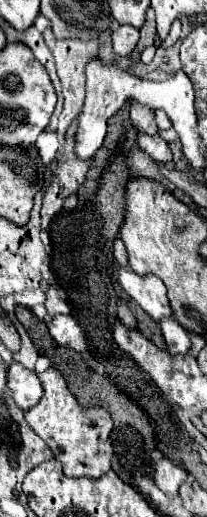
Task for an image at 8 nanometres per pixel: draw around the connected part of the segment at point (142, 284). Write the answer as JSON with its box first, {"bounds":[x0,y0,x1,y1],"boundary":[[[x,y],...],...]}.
{"bounds":[118,270,172,322],"boundary":[[[118,270],[118,284],[122,290],[138,302],[138,306],[156,322],[162,318],[172,318],[172,306],[166,296],[166,286],[158,276],[140,276],[132,270]]]}

